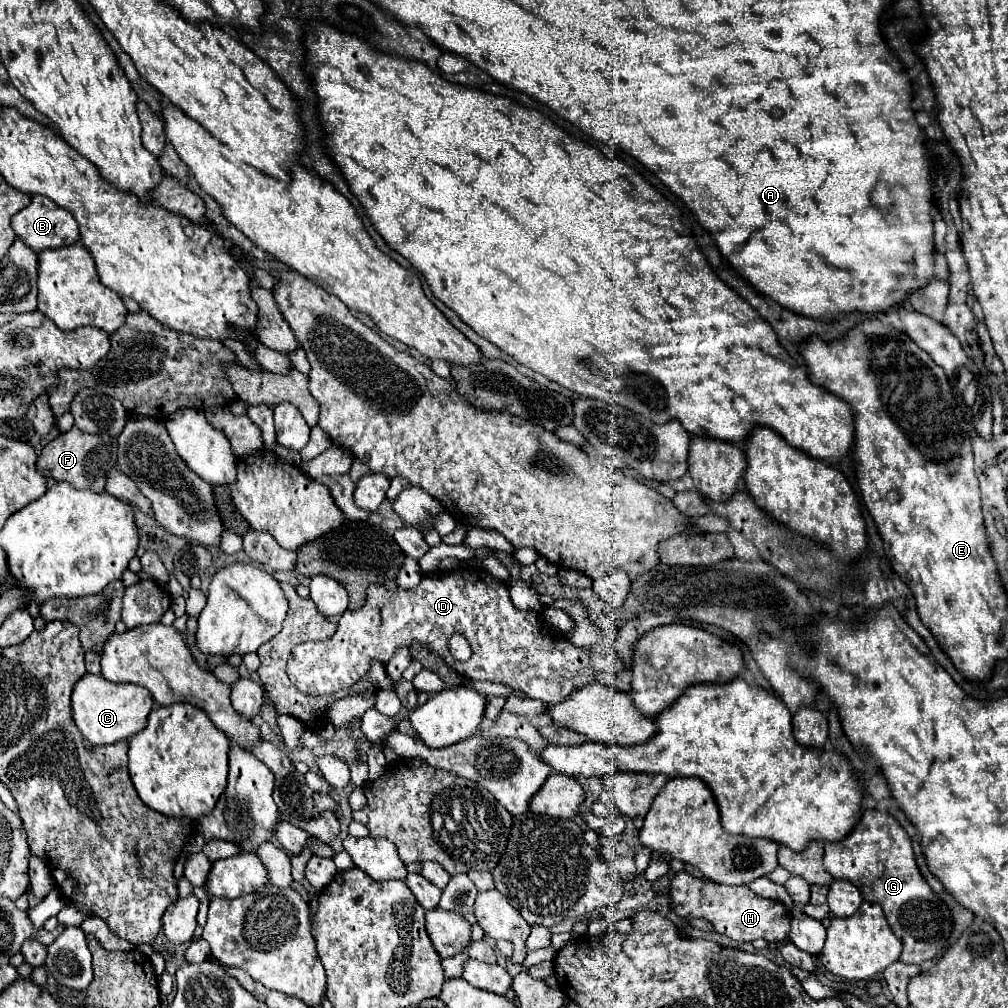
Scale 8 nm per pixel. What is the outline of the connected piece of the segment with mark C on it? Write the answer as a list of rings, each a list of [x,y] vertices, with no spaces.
[[[86,673],[72,691],[72,717],[80,733],[92,745],[110,745],[120,739],[130,739],[146,727],[148,713],[154,707],[154,699],[146,687],[130,683],[112,683],[102,675]]]

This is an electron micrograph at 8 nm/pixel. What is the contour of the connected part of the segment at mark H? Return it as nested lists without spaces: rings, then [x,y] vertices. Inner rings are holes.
[[[680,871],[670,881],[670,901],[672,909],[680,917],[700,917],[714,925],[716,933],[722,933],[738,943],[766,939],[768,943],[778,943],[788,939],[790,927],[790,911],[776,899],[764,899],[748,889],[748,885],[730,887],[730,885],[716,885],[712,881],[702,881],[686,871]]]

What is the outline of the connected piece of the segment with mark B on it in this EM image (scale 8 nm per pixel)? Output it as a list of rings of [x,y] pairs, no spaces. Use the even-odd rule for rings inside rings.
[[[34,195],[32,203],[12,217],[12,229],[14,229],[16,237],[20,237],[36,253],[40,253],[44,249],[68,247],[68,245],[74,245],[80,239],[78,223],[72,217],[72,213],[62,209],[62,207],[58,207],[52,199],[42,197],[42,195]]]

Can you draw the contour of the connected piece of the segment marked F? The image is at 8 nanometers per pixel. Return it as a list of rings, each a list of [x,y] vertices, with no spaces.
[[[74,425],[70,431],[60,433],[42,449],[38,457],[38,469],[42,475],[56,481],[68,481],[76,489],[92,489],[100,493],[104,491],[106,473],[116,465],[116,447],[118,439],[114,435],[88,435]]]

